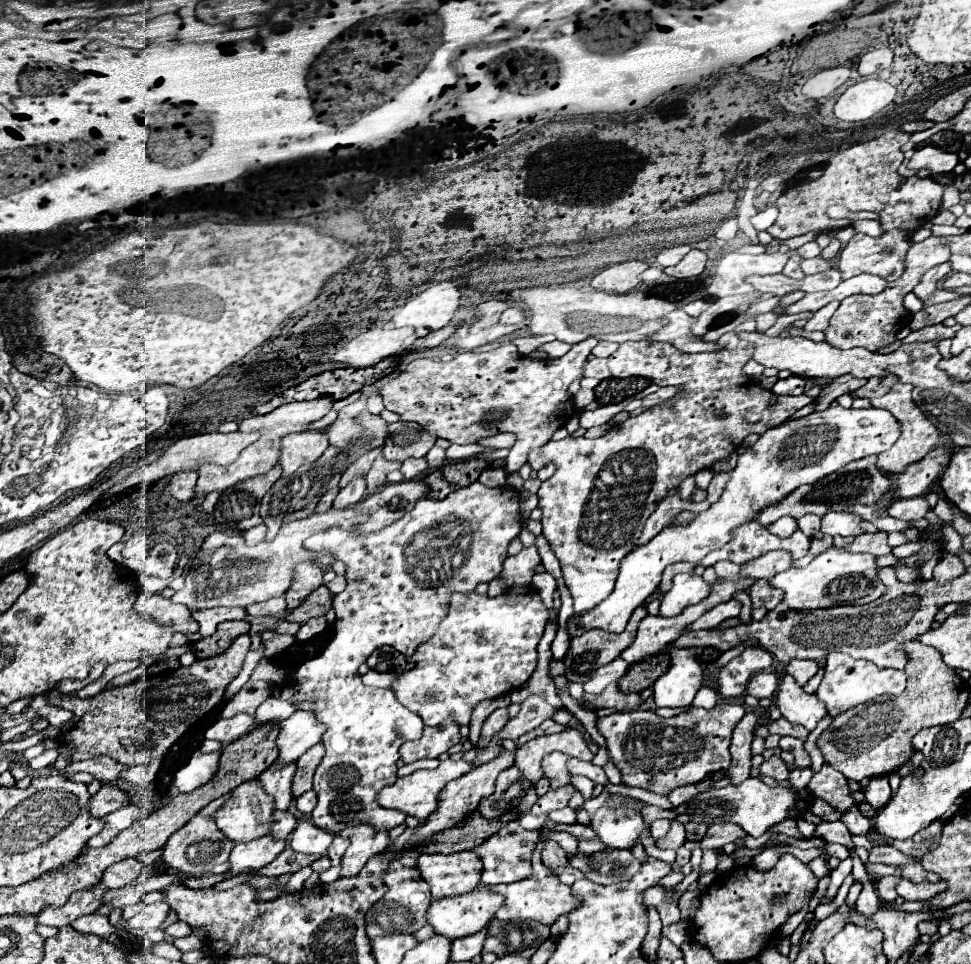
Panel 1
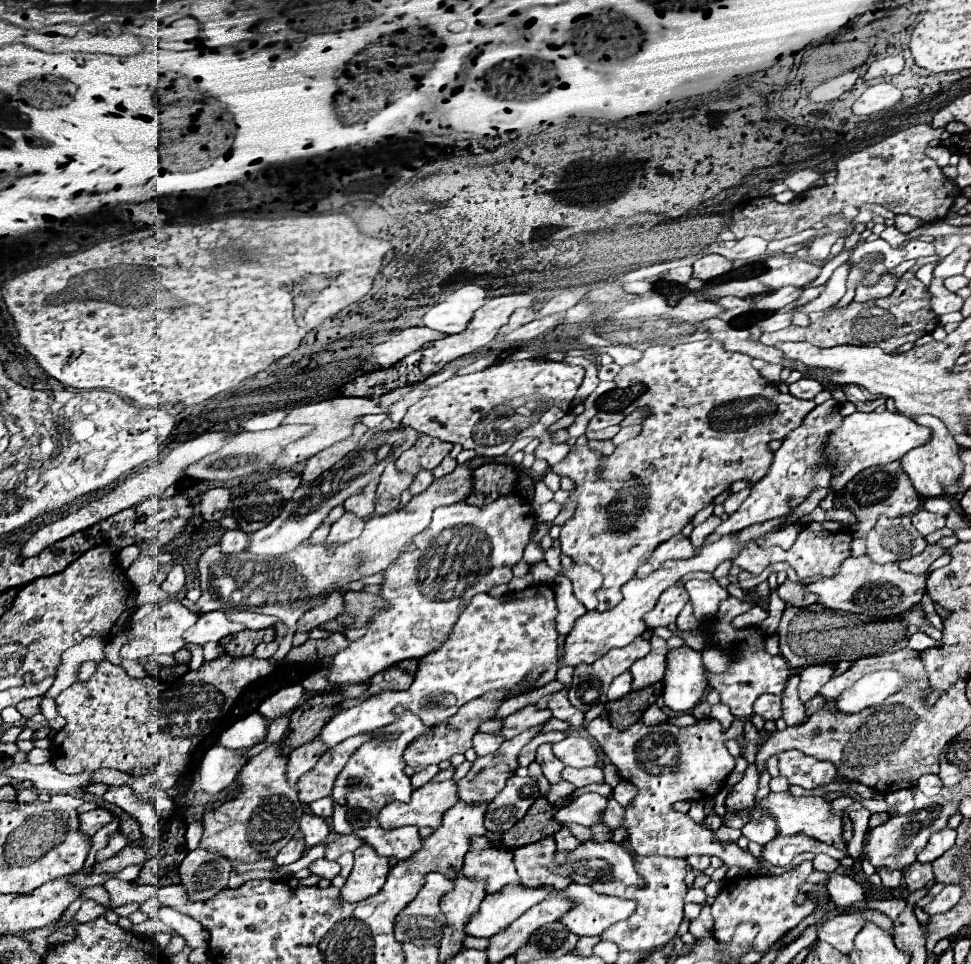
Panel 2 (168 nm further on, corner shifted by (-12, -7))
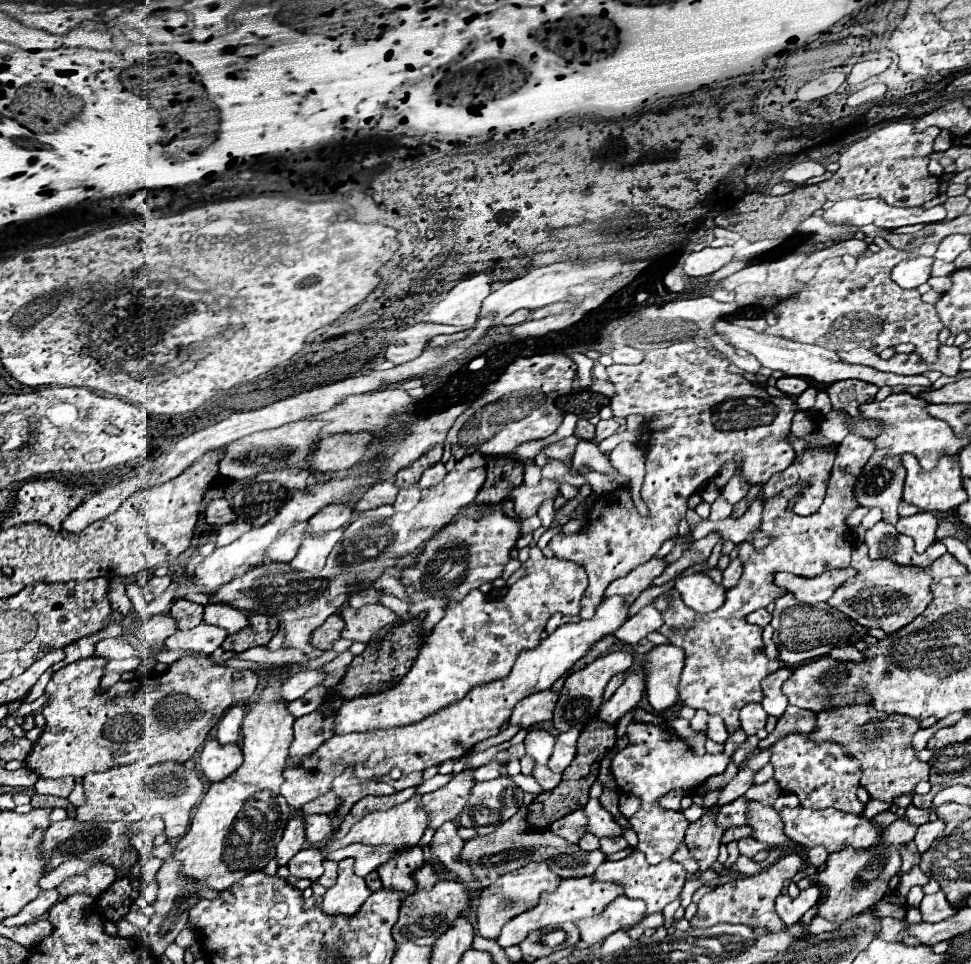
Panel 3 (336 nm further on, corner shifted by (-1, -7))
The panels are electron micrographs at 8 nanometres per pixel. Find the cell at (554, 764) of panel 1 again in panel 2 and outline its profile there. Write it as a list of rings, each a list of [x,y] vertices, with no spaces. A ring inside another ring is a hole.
[[[541,745],[539,747],[539,753],[537,753],[537,763],[541,765],[543,769],[543,775],[547,777],[547,781],[553,785],[553,783],[559,783],[561,781],[561,771],[563,771],[563,763],[551,753],[551,745]]]

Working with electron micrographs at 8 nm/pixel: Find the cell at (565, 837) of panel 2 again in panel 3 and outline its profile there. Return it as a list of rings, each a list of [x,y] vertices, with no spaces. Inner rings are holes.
[[[576,809],[576,811],[560,817],[558,821],[554,821],[550,825],[550,831],[554,835],[564,837],[568,843],[576,845],[588,833],[588,817],[584,815],[584,809]]]

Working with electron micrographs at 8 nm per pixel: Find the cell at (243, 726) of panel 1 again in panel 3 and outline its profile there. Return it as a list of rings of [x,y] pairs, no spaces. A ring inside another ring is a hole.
[[[234,705],[226,711],[226,715],[220,719],[216,725],[216,739],[226,745],[226,743],[238,743],[242,737],[242,719],[244,719],[244,709],[240,705]]]

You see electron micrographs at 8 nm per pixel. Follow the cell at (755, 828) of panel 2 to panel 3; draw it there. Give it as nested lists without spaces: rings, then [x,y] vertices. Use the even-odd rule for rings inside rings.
[[[748,801],[748,825],[754,829],[754,839],[766,845],[780,845],[790,837],[784,833],[780,813],[758,801]]]

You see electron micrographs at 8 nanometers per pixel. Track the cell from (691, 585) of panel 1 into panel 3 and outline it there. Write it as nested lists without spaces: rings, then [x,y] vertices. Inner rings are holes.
[[[694,573],[694,575],[680,577],[680,579],[676,579],[674,587],[680,591],[682,601],[690,609],[694,609],[696,613],[716,611],[726,601],[726,587],[724,585],[716,585],[704,573]]]

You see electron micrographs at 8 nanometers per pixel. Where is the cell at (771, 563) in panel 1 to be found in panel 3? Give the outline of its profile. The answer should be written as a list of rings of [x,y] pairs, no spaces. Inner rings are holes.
[[[732,559],[730,565],[728,565],[726,571],[724,571],[724,581],[722,581],[722,585],[724,585],[726,589],[734,587],[734,585],[738,583],[740,575],[742,575],[742,563],[740,563],[740,559]]]

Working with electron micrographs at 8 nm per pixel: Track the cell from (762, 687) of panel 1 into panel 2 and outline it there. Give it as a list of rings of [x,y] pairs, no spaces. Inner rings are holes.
[[[763,695],[755,701],[753,711],[763,719],[779,719],[781,717],[781,697],[779,695]]]

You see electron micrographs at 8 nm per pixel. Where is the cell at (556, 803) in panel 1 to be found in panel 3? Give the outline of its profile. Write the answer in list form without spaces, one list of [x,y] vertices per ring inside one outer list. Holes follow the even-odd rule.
[[[588,799],[584,805],[584,811],[588,813],[588,829],[590,833],[602,837],[620,837],[622,827],[616,823],[616,819],[600,805],[598,799]]]

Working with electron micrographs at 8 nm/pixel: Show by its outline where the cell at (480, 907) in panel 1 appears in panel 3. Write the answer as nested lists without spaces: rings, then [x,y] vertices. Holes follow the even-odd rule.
[[[540,861],[540,863],[528,863],[512,873],[506,873],[502,875],[494,885],[486,887],[480,897],[478,897],[478,907],[476,907],[476,915],[478,915],[478,923],[476,923],[476,929],[482,937],[486,939],[498,939],[500,937],[500,931],[502,927],[514,919],[516,915],[532,909],[534,905],[538,905],[542,893],[546,891],[556,891],[556,887],[560,885],[562,877],[558,877],[556,873],[550,871],[548,863],[546,861]]]

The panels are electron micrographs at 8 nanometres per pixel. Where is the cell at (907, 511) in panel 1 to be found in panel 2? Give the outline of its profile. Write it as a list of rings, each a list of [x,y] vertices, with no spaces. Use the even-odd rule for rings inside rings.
[[[919,509],[911,515],[911,521],[915,525],[915,529],[925,537],[929,533],[933,533],[935,529],[941,529],[945,525],[945,517],[943,515],[935,515],[935,513],[929,513],[925,509]]]

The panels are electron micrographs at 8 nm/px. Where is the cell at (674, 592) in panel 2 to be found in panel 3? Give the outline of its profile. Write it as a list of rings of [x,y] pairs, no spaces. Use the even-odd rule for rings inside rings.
[[[852,433],[846,435],[846,439],[838,445],[838,455],[832,467],[832,475],[828,477],[824,503],[820,505],[818,513],[810,517],[800,517],[788,509],[788,501],[794,499],[796,493],[800,493],[800,485],[792,485],[764,503],[760,529],[771,532],[770,543],[764,549],[754,549],[750,541],[738,545],[738,557],[744,563],[744,573],[738,585],[728,589],[726,603],[718,611],[695,617],[694,611],[683,603],[680,593],[672,588],[658,596],[653,601],[654,605],[650,603],[642,607],[640,613],[630,617],[620,627],[620,631],[614,633],[614,637],[624,643],[636,645],[648,633],[658,629],[658,633],[668,637],[672,645],[682,647],[686,653],[686,661],[678,685],[680,703],[692,709],[706,709],[708,713],[720,715],[726,723],[728,733],[738,731],[740,709],[748,703],[762,701],[764,695],[760,689],[760,681],[780,667],[778,659],[766,657],[762,629],[746,623],[746,615],[786,595],[786,589],[774,585],[774,575],[778,571],[792,571],[794,575],[814,577],[824,569],[850,565],[854,535],[846,525],[846,517],[858,507],[858,501],[854,497],[854,485],[872,453],[872,441],[862,441],[862,437],[856,437]],[[669,596],[672,598],[670,602],[667,601]]]

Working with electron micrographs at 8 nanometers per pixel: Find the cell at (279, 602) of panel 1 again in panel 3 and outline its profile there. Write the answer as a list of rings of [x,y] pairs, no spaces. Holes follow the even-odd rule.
[[[210,603],[204,607],[204,623],[218,625],[228,633],[236,633],[248,625],[248,615],[226,603]]]

